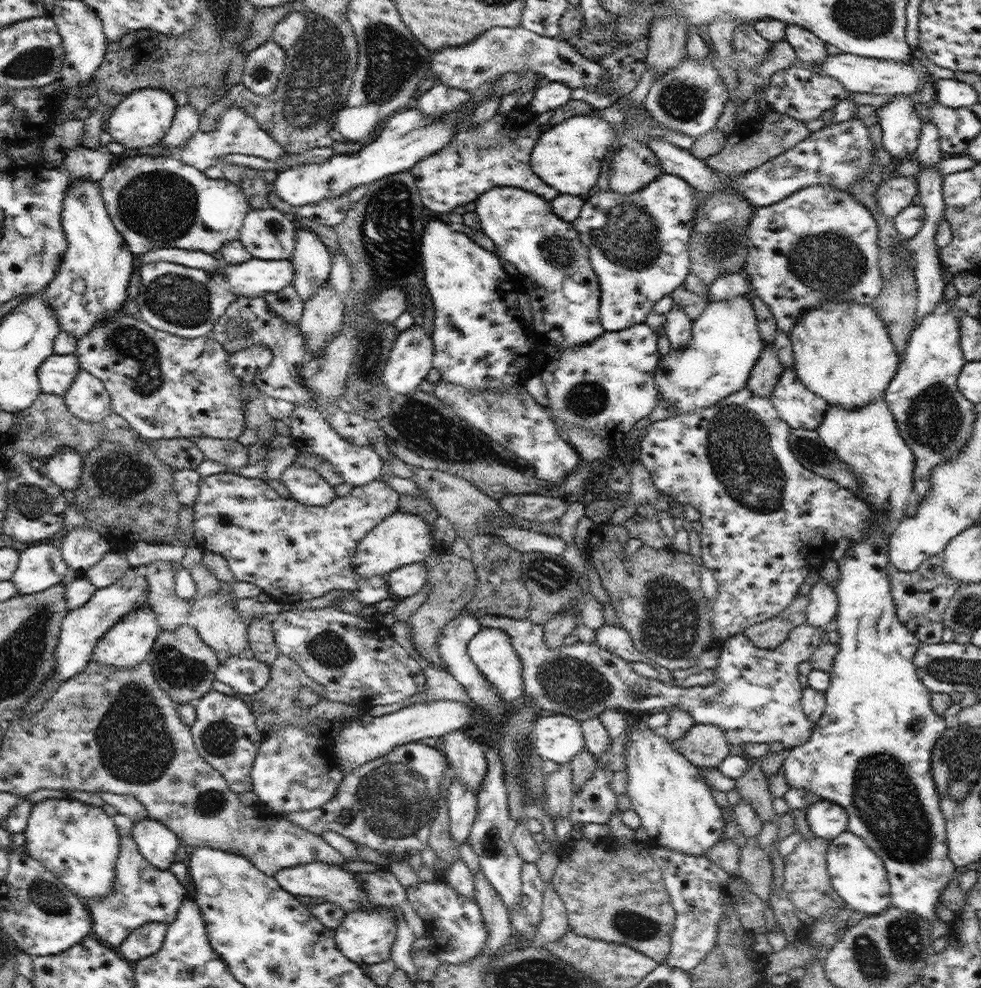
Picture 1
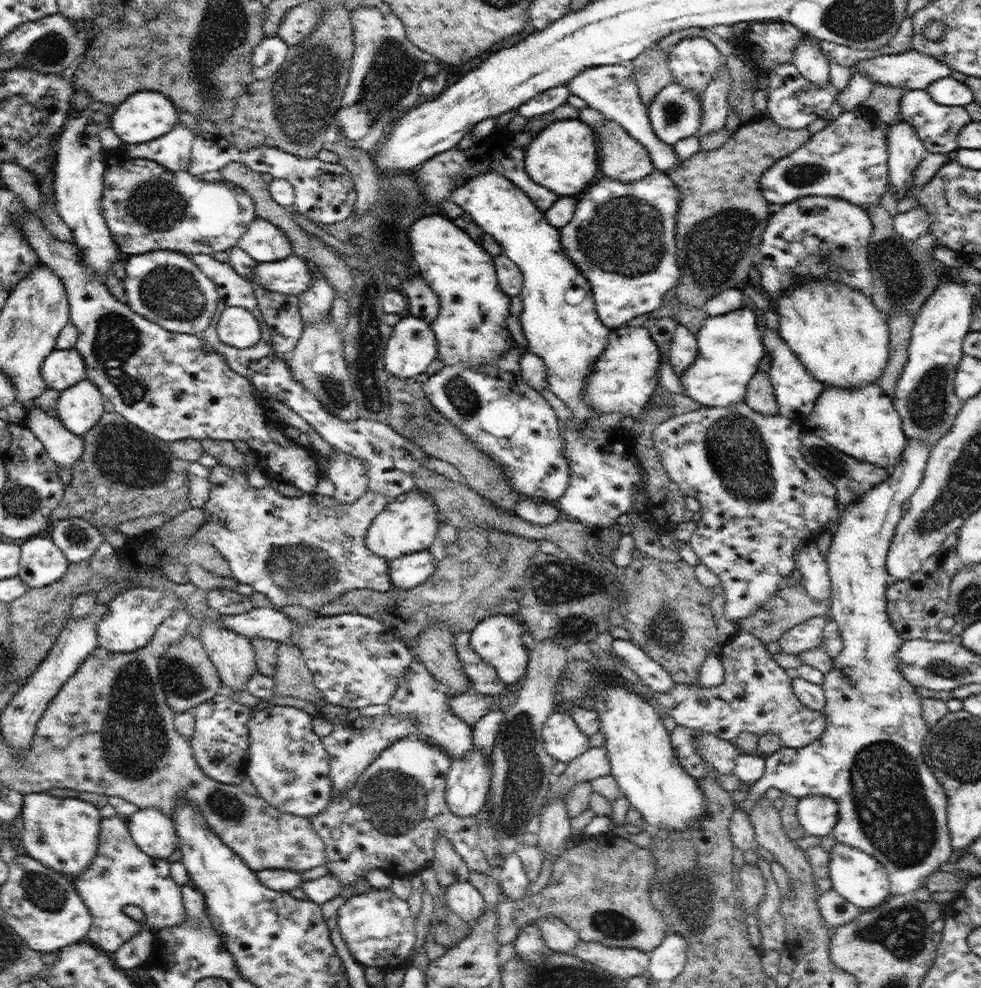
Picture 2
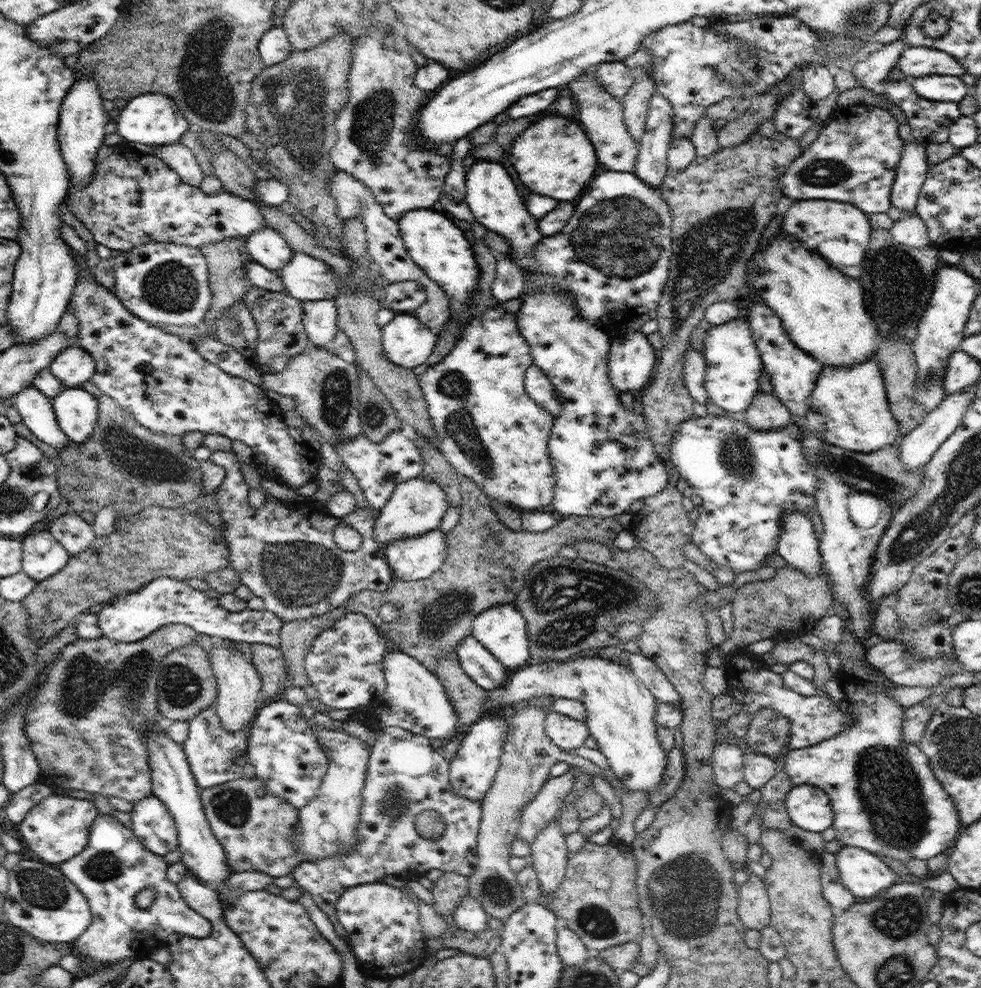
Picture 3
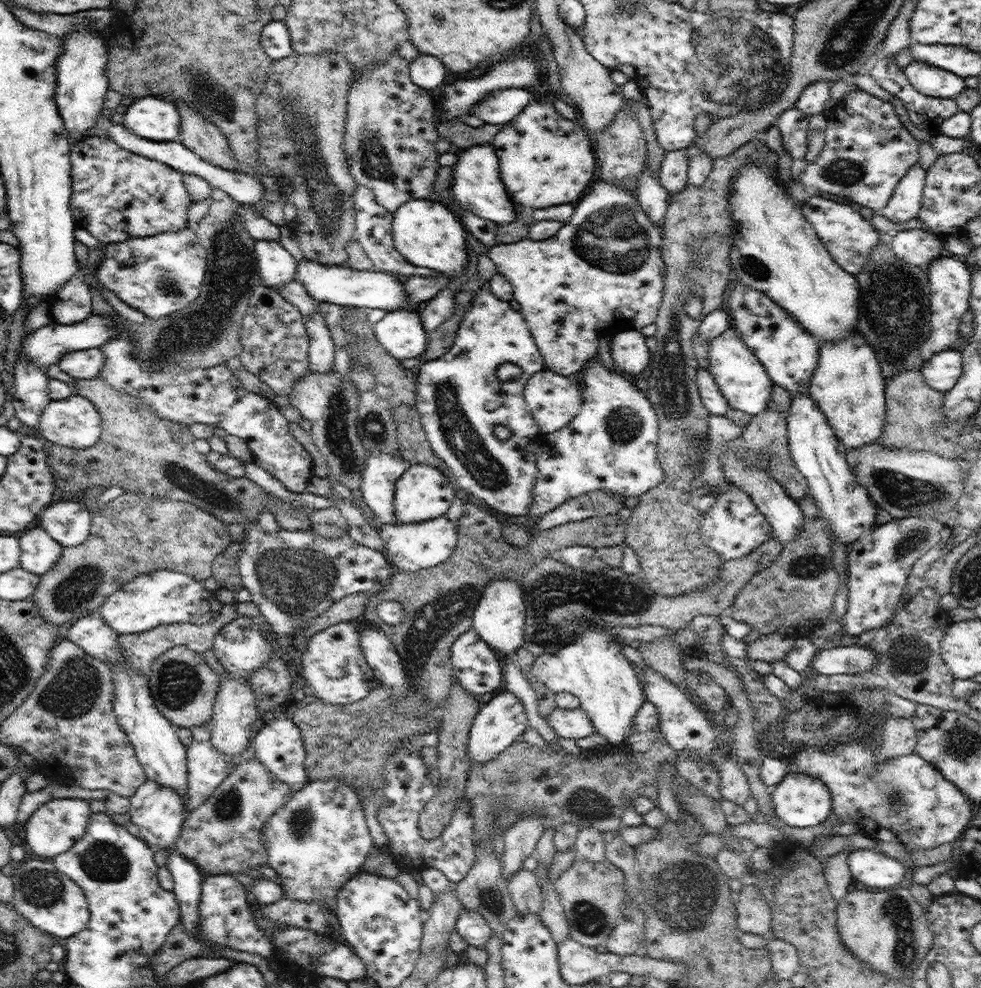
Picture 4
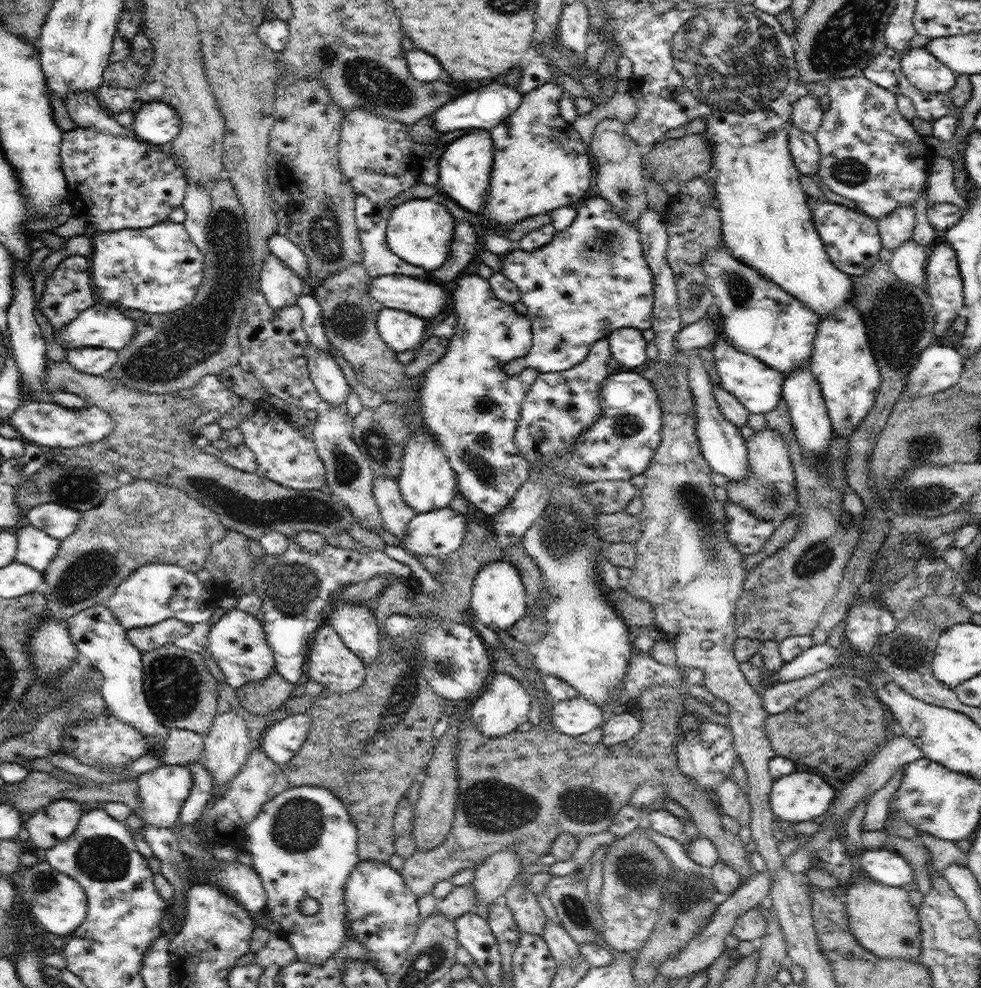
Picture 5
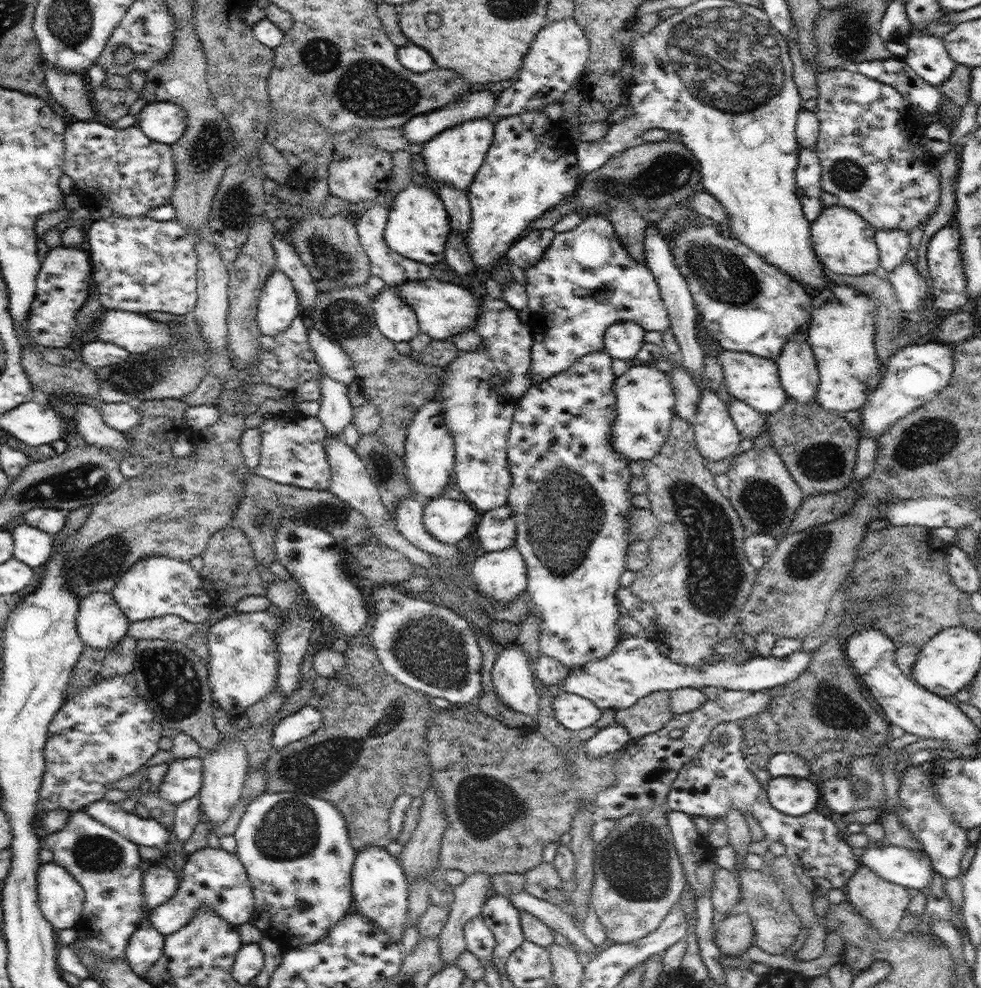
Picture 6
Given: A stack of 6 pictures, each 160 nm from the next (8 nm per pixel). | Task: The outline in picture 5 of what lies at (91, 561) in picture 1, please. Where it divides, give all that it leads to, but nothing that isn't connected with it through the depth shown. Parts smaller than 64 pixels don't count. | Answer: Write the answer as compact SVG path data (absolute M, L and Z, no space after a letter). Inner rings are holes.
M46 503L28 508L26 517L30 525L39 528L57 538L64 540L77 527L81 513L75 508L58 503Z

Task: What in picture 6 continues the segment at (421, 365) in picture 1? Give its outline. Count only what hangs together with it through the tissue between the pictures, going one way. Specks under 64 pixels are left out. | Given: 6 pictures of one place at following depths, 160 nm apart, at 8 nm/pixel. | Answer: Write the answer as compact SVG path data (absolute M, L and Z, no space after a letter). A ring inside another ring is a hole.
M387 286L373 299L374 320L380 332L392 342L410 342L421 332L416 313L408 306L399 295L395 287Z

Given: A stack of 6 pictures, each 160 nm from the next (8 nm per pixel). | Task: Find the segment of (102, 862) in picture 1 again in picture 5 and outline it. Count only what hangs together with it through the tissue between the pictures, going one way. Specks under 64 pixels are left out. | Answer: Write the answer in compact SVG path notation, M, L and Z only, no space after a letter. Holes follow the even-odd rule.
M60 799L27 815L25 826L34 846L48 850L76 830L84 812L82 803Z

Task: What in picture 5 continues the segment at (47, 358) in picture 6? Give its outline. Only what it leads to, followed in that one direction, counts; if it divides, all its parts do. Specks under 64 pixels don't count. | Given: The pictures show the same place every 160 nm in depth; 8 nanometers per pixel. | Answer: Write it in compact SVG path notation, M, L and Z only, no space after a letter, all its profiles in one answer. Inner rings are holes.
M47 359L46 377L44 377L44 381L42 382L44 382L44 390L48 393L53 393L56 390L62 390L77 394L89 405L98 406L102 408L102 410L105 410L114 419L114 430L111 430L111 433L106 438L103 438L100 442L90 442L88 444L83 444L82 446L76 446L74 448L54 447L53 449L49 450L51 462L61 466L62 468L67 468L68 466L81 466L82 468L88 468L90 466L91 469L95 470L96 472L103 472L104 474L109 474L110 476L114 477L116 477L118 472L120 472L121 470L126 470L134 479L145 479L146 481L155 481L158 484L175 486L176 488L183 490L186 494L193 496L196 500L199 500L204 506L207 506L208 508L214 510L214 512L218 515L220 522L227 529L237 530L238 532L245 534L247 538L255 538L256 540L260 540L261 536L264 536L264 534L268 534L269 532L281 532L286 537L292 537L299 531L310 531L323 534L324 536L335 535L336 533L342 531L348 531L348 529L350 528L350 524L352 524L352 521L354 520L353 513L346 506L346 503L338 500L334 495L322 493L320 489L294 490L290 487L282 486L281 484L278 484L273 480L270 480L269 478L258 476L258 474L256 474L255 472L252 473L238 470L232 465L226 464L221 458L207 454L206 452L202 452L202 450L200 450L200 448L198 448L194 443L194 437L197 432L195 431L193 423L195 422L195 418L198 415L204 413L205 410L203 410L203 408L201 408L199 404L195 404L195 402L191 402L191 400L187 400L187 398L181 398L181 396L173 393L156 394L131 389L124 386L124 384L120 384L120 382L116 382L116 380L114 379L109 379L106 376L100 377L94 376L93 374L85 374L84 372L80 372L73 366L70 366L70 363L67 362L67 359L58 361L57 363Z

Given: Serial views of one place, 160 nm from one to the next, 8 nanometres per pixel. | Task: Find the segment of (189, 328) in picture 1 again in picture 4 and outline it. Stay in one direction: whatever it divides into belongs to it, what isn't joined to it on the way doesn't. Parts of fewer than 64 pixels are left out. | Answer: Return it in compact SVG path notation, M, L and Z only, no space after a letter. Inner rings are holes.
M194 228L110 243L103 246L103 251L103 260L96 271L104 288L114 291L120 300L149 318L160 318L182 310L200 296L207 269L207 253ZM304 257L297 263L295 279L304 285L314 300L331 302L345 308L361 307L367 311L372 308L381 308L386 311L395 311L409 305L409 300L403 291L403 279L392 273L354 270L346 265L328 266L316 262L316 259L310 260Z

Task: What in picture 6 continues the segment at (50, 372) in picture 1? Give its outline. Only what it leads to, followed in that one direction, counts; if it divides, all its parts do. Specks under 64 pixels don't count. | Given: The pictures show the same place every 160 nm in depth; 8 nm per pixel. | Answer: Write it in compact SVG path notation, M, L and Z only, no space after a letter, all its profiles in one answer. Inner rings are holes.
M101 340L84 343L78 351L80 358L95 371L104 366L122 362L131 354L113 342L102 342Z

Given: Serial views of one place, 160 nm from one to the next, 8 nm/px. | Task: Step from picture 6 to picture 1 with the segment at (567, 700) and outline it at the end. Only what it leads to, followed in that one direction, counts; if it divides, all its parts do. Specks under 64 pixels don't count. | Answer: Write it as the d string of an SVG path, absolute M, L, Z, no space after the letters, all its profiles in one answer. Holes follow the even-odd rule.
M558 714L556 716L538 717L534 724L534 748L539 751L542 759L553 760L558 764L570 763L571 758L585 748L585 740L581 730L581 722Z

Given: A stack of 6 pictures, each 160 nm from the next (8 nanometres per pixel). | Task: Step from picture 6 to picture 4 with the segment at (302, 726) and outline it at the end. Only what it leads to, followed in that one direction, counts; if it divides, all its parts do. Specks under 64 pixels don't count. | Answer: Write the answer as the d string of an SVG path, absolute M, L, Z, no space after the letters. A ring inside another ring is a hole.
M279 717L263 723L264 726L253 735L250 743L250 746L254 747L255 757L275 778L287 784L292 793L302 790L310 780L305 769L306 749L298 726L290 717L285 719Z

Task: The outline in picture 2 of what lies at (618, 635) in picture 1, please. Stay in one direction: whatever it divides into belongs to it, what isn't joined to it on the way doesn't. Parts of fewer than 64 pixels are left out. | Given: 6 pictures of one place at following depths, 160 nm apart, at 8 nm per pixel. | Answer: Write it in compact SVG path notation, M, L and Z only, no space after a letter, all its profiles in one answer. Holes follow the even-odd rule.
M615 639L612 642L612 651L625 661L626 665L633 670L638 678L648 688L656 692L669 691L675 682L670 673L662 669L658 662L652 661L636 644L631 640Z

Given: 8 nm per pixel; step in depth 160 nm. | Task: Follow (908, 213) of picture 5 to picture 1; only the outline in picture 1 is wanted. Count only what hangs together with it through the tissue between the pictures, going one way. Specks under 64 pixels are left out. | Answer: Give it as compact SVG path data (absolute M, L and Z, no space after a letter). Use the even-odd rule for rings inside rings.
M893 98L886 106L882 106L878 121L882 129L882 146L895 160L903 156L914 155L920 142L922 120L914 110L914 102L910 98Z

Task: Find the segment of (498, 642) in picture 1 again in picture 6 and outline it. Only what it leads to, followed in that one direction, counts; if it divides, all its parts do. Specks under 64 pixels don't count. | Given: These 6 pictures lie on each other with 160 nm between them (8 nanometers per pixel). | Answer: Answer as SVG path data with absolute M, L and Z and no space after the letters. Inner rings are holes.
M515 546L480 553L477 560L469 565L468 572L474 578L478 591L493 604L508 606L527 588L525 560Z

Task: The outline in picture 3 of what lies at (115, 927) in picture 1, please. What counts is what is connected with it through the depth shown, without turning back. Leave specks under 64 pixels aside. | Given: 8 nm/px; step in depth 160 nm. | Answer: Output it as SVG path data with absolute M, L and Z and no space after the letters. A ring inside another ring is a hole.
M99 813L90 827L89 841L86 848L74 858L59 866L62 874L67 876L86 897L91 910L90 926L74 942L74 952L83 956L83 962L92 968L104 969L118 961L134 957L143 959L160 946L164 946L167 936L174 933L187 934L194 938L206 938L211 933L211 922L192 910L177 885L167 877L167 864L163 857L150 852L130 827L125 827L114 815ZM144 888L154 888L155 898L151 907L139 908L136 894Z

